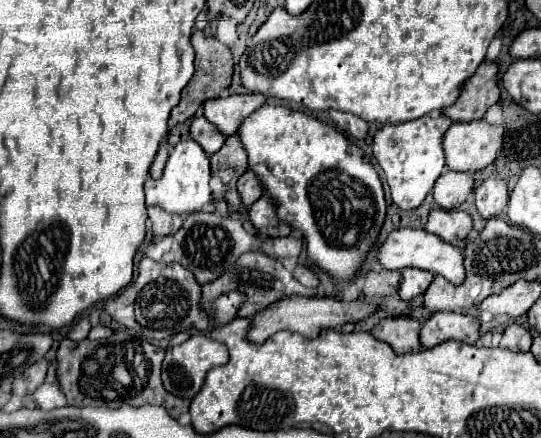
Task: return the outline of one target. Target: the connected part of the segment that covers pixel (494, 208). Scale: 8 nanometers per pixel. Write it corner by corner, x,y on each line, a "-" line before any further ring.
488,177
474,191
476,207
484,219
492,219
506,209
508,203
508,185
500,177

